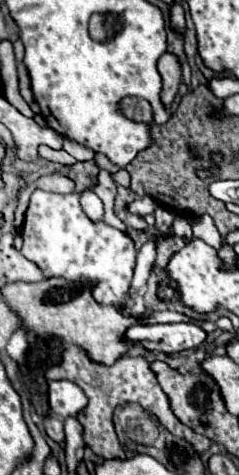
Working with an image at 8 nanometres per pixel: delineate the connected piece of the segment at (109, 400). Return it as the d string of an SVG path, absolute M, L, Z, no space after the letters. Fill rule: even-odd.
M67 344L63 350L63 360L61 364L53 366L51 370L47 370L45 374L49 380L71 380L75 382L87 396L89 404L77 414L79 424L83 426L83 440L85 444L101 458L115 458L115 456L123 456L121 444L117 440L117 432L115 432L115 424L113 424L113 410L119 404L127 404L127 402L135 402L135 404L145 404L147 412L157 414L157 420L175 436L185 438L197 454L203 454L209 450L211 440L207 436L201 436L197 432L193 432L189 426L185 426L181 420L177 420L177 416L171 410L169 398L165 396L165 392L161 390L161 386L155 380L155 374L149 368L149 362L145 356L121 356L113 366L105 366L105 364L93 364L93 360L89 360L89 356L85 356L83 348L77 348L75 344Z

